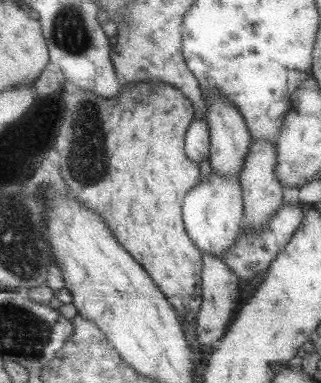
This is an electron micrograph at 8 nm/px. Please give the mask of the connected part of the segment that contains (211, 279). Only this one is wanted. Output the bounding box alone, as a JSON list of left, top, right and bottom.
[196,253,241,358]

